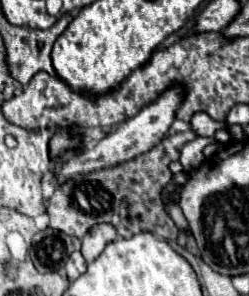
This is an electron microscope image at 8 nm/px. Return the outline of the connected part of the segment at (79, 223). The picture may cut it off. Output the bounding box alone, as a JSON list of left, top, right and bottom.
[46,129,196,241]

